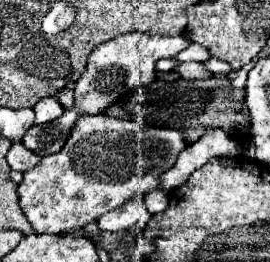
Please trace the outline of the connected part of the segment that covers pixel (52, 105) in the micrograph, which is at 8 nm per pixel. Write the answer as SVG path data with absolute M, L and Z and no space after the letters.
M44 97L40 99L40 103L34 105L34 113L36 113L36 125L42 125L42 123L48 123L48 121L54 121L62 115L64 107L60 105L58 99L54 97Z

